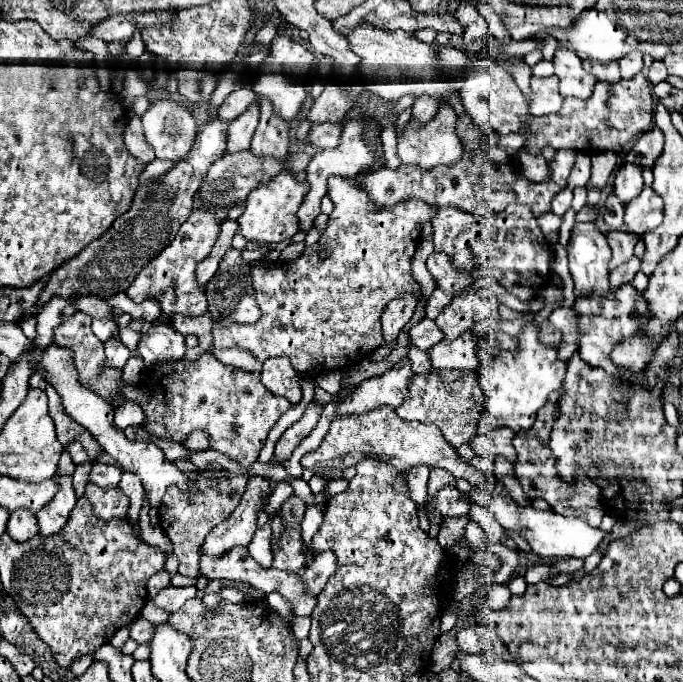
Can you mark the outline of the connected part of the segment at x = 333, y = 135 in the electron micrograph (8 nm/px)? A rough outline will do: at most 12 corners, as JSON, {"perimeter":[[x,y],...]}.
{"perimeter":[[312,124],[308,142],[314,148],[336,148],[342,124]]}

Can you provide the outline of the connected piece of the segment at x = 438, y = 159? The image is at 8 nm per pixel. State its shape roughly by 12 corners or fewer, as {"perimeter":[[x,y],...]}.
{"perimeter":[[456,112],[410,120],[398,136],[402,164],[430,170],[462,156]]}

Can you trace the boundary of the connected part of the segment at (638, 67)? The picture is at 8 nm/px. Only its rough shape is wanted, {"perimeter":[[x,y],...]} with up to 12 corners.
{"perimeter":[[626,54],[620,62],[624,80],[642,72],[642,54]]}

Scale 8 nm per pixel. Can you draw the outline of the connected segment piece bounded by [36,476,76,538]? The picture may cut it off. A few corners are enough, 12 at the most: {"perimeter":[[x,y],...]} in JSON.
{"perimeter":[[60,478],[60,492],[38,518],[38,536],[62,532],[76,504],[72,478]]}

